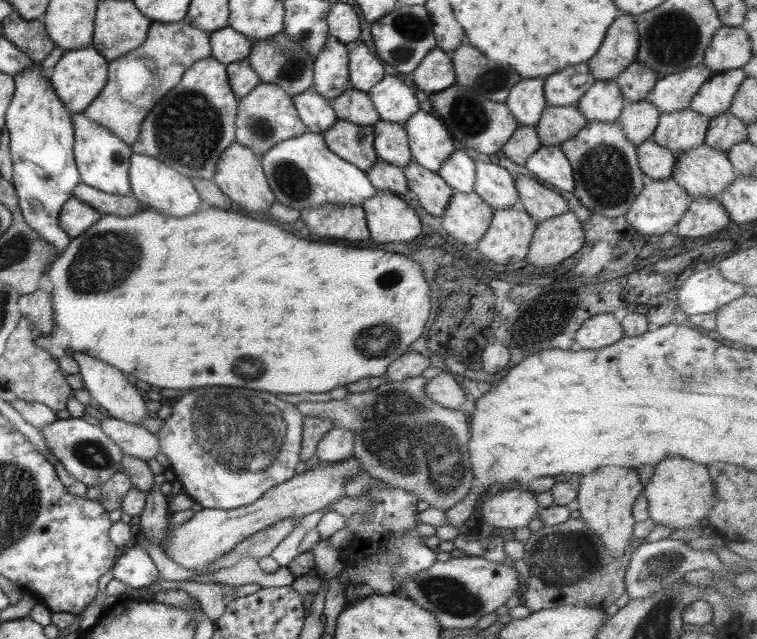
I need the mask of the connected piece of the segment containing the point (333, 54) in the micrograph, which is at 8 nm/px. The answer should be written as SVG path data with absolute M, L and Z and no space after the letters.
M328 36L314 60L311 88L327 101L337 98L351 87L348 51L346 45Z

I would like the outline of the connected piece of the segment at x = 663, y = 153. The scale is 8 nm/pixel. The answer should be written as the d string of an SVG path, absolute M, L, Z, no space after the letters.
M648 139L636 147L636 157L641 174L651 180L665 180L670 178L675 155L666 148Z

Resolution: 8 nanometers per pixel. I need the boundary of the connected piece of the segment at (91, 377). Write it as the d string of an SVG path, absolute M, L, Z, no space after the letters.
M69 352L71 358L78 364L78 374L82 378L83 389L85 389L101 408L107 411L109 417L133 424L140 425L147 418L145 401L141 398L139 390L130 384L125 374L114 366L105 364L101 360L91 358L79 352Z

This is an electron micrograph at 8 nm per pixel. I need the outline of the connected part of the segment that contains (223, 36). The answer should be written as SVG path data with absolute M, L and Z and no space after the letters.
M231 27L208 33L210 56L223 65L247 60L253 41Z

